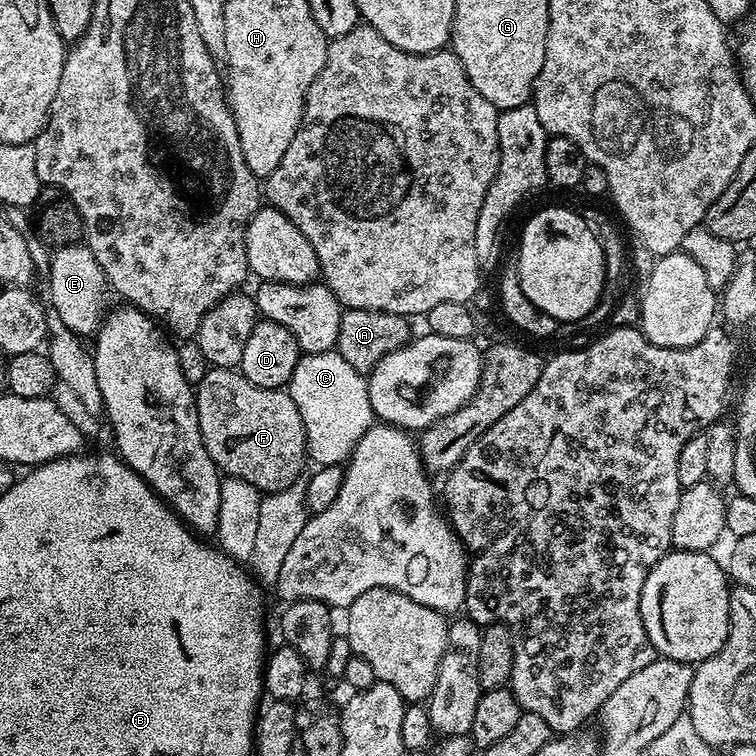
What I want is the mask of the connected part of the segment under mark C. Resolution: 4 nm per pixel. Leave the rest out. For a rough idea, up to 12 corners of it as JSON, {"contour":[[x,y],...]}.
{"contour":[[301,355],[286,386],[317,465],[343,465],[374,423],[365,373]]}

